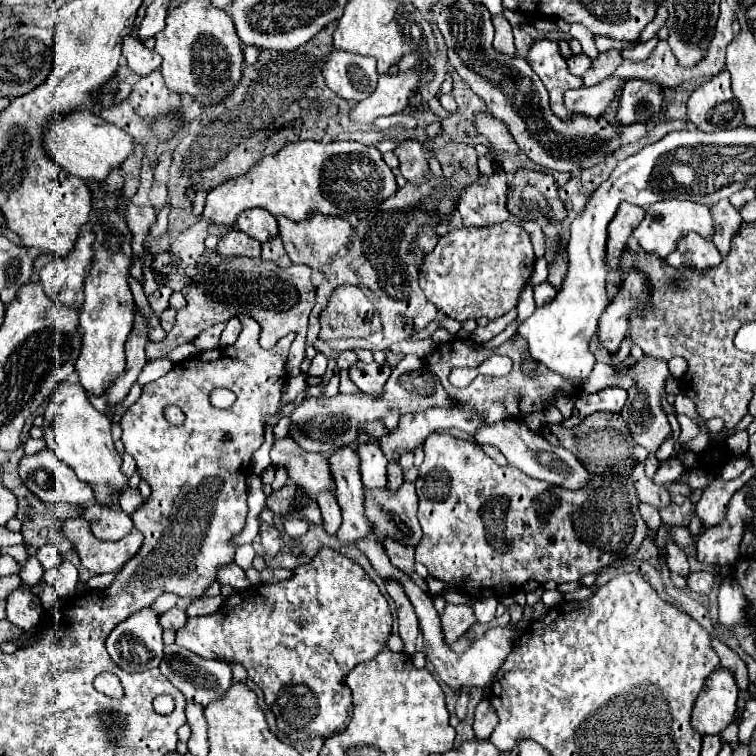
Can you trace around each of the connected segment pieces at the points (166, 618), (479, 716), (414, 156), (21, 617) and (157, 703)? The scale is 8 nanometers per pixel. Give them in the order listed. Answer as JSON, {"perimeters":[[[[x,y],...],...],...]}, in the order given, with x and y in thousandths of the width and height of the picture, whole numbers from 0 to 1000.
{"perimeters":[[[[229,803],[229,806],[224,806],[221,811],[216,811],[216,813],[213,813],[210,824],[213,824],[213,829],[216,829],[216,832],[237,835],[237,832],[247,824],[247,813],[245,813],[245,808],[242,808],[242,806]]],[[[639,925],[628,938],[628,956],[626,956],[628,975],[631,978],[647,978],[647,972],[652,970],[657,956],[660,956],[660,948],[657,948],[655,938],[649,935],[647,925]]],[[[536,187],[522,197],[522,205],[528,208],[528,226],[530,231],[544,242],[562,242],[565,226],[567,226],[567,208],[573,208],[573,200],[560,194],[552,187]]],[[[28,774],[9,790],[9,819],[30,835],[49,832],[60,806],[49,790],[44,790],[36,774]]],[[[212,919],[204,925],[202,935],[210,944],[225,944],[229,940],[229,925],[224,919]]]]}

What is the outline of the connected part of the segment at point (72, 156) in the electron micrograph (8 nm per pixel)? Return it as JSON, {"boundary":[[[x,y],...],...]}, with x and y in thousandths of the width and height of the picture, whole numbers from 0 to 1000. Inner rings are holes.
{"boundary":[[[118,144],[97,147],[60,173],[60,197],[70,210],[94,231],[102,231],[115,239],[136,239],[149,224],[157,224],[163,213],[176,202],[176,184],[149,163],[136,160]]]}

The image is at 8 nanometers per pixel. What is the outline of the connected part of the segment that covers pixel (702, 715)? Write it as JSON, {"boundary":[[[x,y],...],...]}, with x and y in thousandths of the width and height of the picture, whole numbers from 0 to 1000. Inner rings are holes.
{"boundary":[[[962,885],[943,888],[919,930],[919,940],[914,943],[914,962],[919,962],[925,972],[954,970],[970,954],[975,922],[978,914],[970,893]]]}

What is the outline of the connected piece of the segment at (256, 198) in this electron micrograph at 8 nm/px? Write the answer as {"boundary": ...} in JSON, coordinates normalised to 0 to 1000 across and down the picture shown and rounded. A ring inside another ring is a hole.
{"boundary":[[[393,187],[380,189],[364,205],[343,210],[324,231],[300,237],[274,258],[269,290],[279,298],[306,300],[313,284],[332,274],[348,274],[361,287],[374,284],[385,292],[401,292],[411,282],[459,287],[488,282],[509,263],[522,258],[525,239],[496,192],[472,187]]]}

